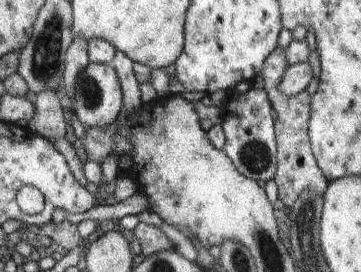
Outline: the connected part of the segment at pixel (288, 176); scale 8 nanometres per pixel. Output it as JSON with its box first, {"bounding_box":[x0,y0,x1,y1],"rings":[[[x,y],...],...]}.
{"bounding_box":[260,49,329,210],"rings":[[[277,49],[267,56],[260,73],[264,81],[264,90],[272,103],[272,108],[277,111],[277,119],[275,119],[277,167],[273,180],[278,187],[278,198],[283,201],[286,210],[296,202],[296,199],[305,189],[323,195],[329,182],[317,165],[308,136],[311,95],[307,91],[302,91],[299,95],[288,98],[278,90],[279,82],[287,66],[285,52]]]}

